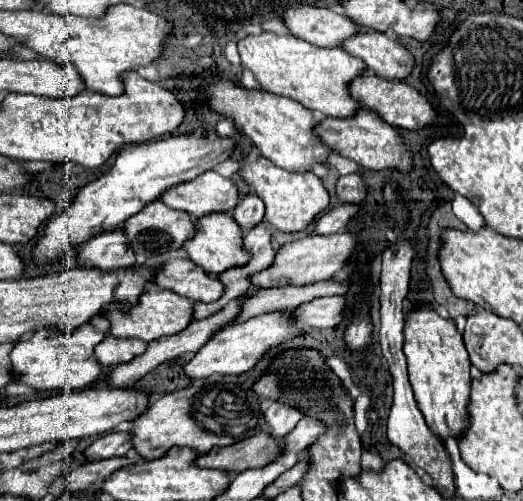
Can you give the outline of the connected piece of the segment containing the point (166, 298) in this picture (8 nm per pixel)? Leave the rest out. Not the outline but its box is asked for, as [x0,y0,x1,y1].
[104,288,194,342]

